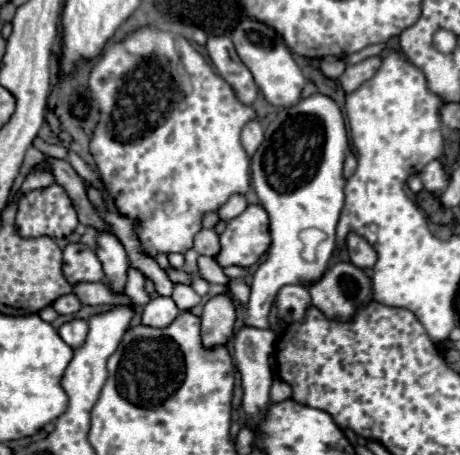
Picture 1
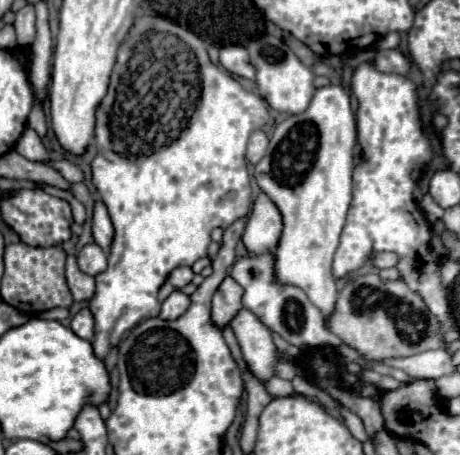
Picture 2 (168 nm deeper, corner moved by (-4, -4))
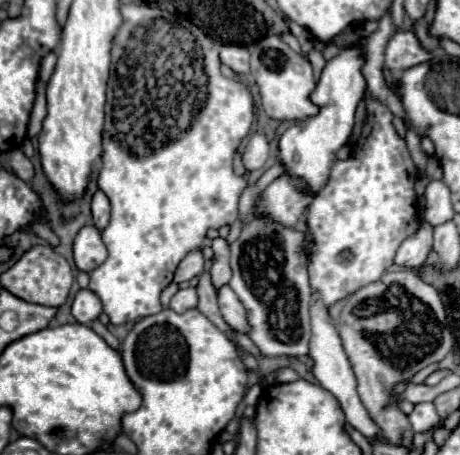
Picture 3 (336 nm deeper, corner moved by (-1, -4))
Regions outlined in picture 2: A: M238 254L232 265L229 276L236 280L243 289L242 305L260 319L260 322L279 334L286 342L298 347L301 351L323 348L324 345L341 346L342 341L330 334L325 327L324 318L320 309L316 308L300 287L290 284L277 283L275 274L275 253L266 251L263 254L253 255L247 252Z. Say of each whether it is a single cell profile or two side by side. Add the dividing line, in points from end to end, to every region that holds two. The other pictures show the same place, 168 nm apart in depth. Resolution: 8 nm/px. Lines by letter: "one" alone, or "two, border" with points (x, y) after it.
A: one

